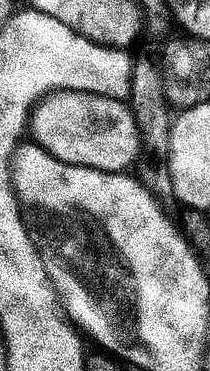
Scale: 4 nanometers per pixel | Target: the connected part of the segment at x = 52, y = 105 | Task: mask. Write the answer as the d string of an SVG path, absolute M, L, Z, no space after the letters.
M56 93L45 98L31 115L31 135L36 144L55 159L68 165L82 165L104 173L128 174L129 169L143 157L143 138L136 115L122 98L104 97L98 93Z

